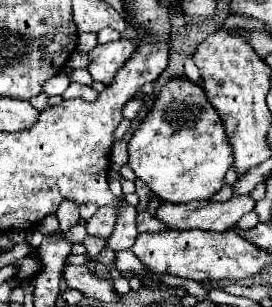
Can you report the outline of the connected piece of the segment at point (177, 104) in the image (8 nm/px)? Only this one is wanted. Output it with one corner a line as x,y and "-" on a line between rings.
183,78
169,82
159,92
153,110
145,116
143,124
135,130
135,134
129,140
129,166
133,168
137,178
151,188
155,196
171,204
185,204
193,200
213,198
225,184
225,172
231,168
231,164
233,164
233,152
219,114
209,104
205,90

